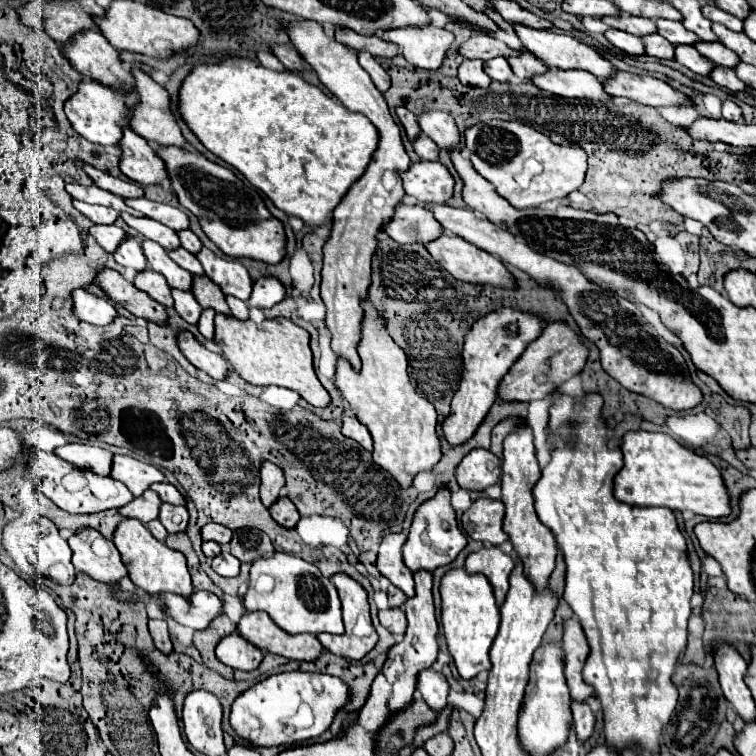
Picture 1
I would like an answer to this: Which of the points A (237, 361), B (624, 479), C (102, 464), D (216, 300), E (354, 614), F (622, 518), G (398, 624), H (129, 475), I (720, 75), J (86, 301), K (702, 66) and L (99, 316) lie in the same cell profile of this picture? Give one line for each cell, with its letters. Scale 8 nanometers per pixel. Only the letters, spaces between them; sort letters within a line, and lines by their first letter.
A
B
C
D
E
F
G
H
I
J L
K

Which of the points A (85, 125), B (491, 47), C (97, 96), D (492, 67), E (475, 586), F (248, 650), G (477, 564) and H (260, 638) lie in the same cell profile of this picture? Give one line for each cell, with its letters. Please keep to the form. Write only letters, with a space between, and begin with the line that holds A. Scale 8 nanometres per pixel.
A C
B
D
E
F
G
H

